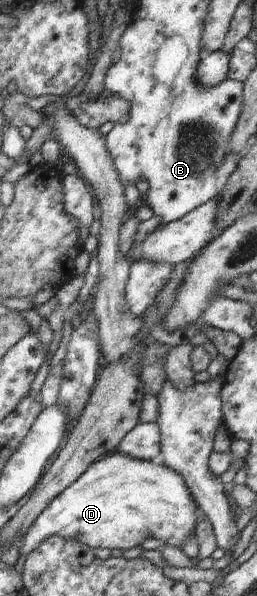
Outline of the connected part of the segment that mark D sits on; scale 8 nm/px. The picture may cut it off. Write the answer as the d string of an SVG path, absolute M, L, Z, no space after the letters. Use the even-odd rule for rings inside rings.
M115 452L92 463L77 481L68 485L40 513L25 532L18 557L28 557L52 535L74 539L93 550L131 549L150 538L162 539L168 546L179 548L195 535L200 513L184 479L176 471Z

